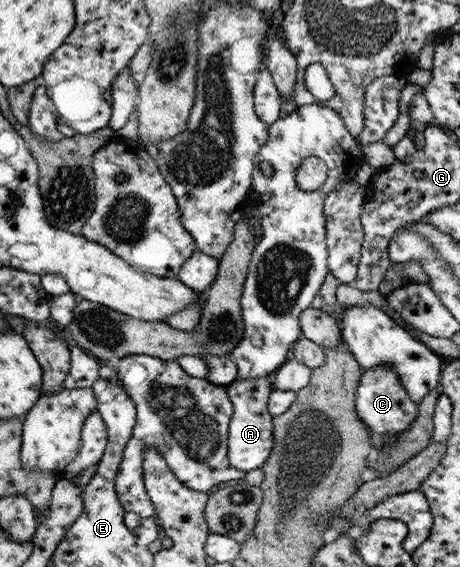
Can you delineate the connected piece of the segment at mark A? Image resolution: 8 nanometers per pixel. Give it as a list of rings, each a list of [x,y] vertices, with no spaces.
[[[271,375],[260,378],[232,381],[226,387],[233,415],[228,428],[228,461],[231,467],[241,472],[261,469],[273,450],[273,418],[267,403],[273,390]]]

